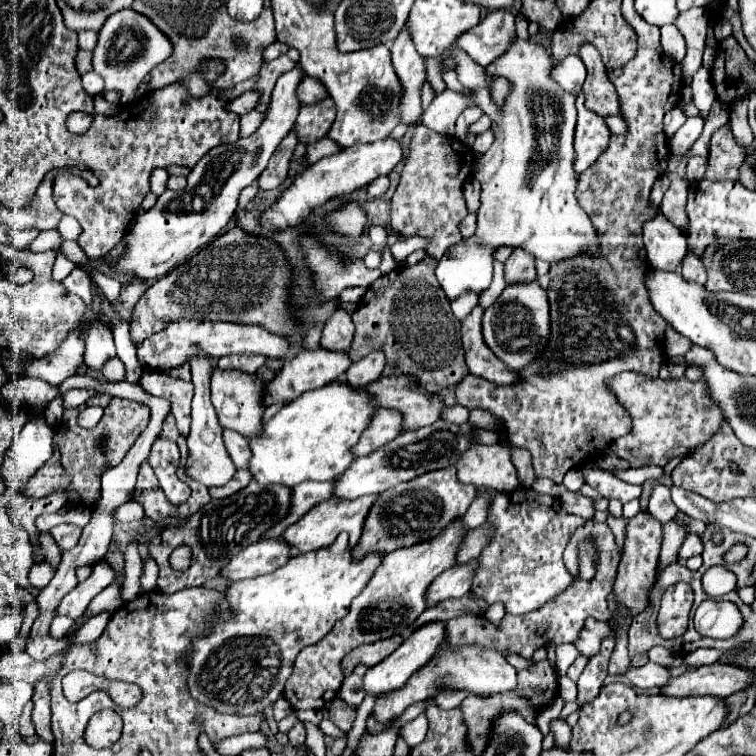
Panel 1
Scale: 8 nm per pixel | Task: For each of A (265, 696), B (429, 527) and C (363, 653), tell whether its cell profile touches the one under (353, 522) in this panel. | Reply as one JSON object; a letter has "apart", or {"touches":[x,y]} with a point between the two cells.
{"A":{"touches":[331,543]},"B":{"touches":[365,521]},"C":"apart"}

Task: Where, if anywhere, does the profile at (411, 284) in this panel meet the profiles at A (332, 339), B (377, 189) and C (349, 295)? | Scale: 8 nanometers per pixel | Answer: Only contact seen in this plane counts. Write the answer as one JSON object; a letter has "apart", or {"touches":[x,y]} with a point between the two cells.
{"A":{"touches":[354,330]},"B":"apart","C":{"touches":[361,298]}}

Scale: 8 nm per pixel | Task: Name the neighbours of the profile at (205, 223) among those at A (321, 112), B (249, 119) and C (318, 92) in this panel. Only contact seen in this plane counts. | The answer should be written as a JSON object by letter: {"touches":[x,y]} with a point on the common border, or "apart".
{"A":{"touches":[297,117]},"B":{"touches":[255,129]},"C":{"touches":[296,92]}}

